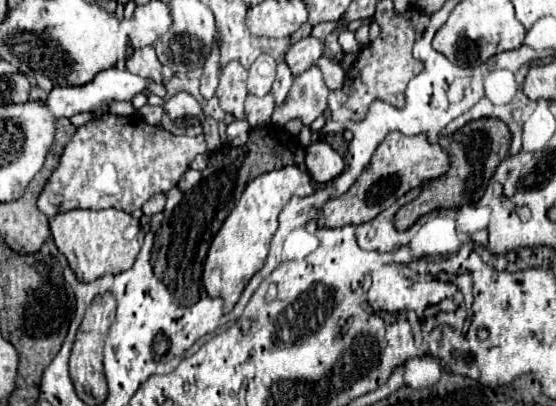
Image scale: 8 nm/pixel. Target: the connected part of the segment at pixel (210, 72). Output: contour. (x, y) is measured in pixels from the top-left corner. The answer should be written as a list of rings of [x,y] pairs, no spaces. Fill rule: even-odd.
[[[221,36],[215,38],[215,46],[209,54],[209,58],[205,60],[205,66],[203,66],[203,76],[201,76],[201,94],[209,100],[215,96],[215,88],[217,88],[217,82],[219,82],[219,50],[221,50]]]

